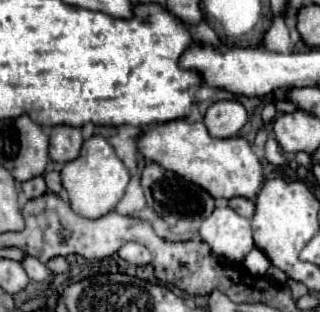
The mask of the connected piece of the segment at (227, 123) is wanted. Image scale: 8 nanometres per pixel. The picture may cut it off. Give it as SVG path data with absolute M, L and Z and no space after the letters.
M238 99L216 101L204 115L204 125L212 137L234 137L248 121L248 113Z

